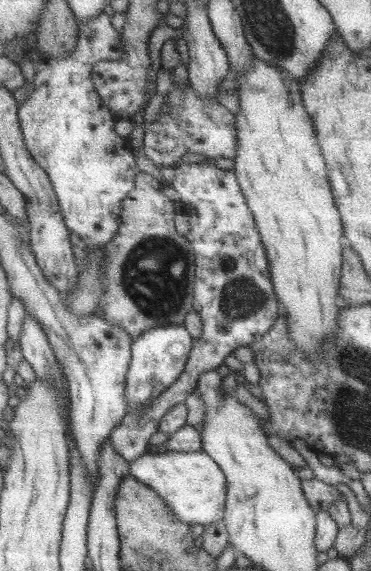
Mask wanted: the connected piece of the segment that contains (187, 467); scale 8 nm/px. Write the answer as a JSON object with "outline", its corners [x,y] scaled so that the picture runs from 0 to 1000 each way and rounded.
{"outline":[[[453,786],[431,795],[385,797],[353,813],[358,834],[434,863],[491,912],[558,923],[609,907],[617,839],[598,816],[558,790],[482,792]]]}

